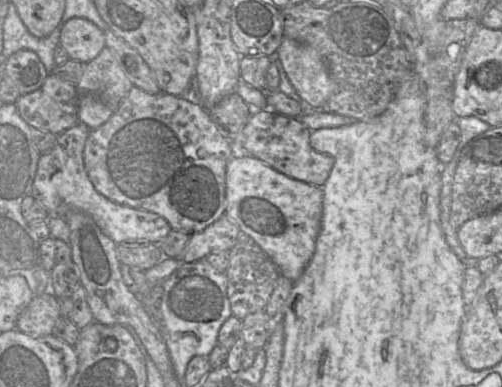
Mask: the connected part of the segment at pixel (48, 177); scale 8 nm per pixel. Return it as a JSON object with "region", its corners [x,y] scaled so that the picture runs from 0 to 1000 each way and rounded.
{"region":[[[155,315],[114,349],[106,382],[78,406],[62,504],[96,543],[100,558],[124,561],[137,543],[159,543],[175,553],[233,633],[279,618],[299,628],[321,625],[343,594],[325,561],[225,522],[189,488],[169,439],[165,411],[165,385],[179,339],[173,326]]]}

